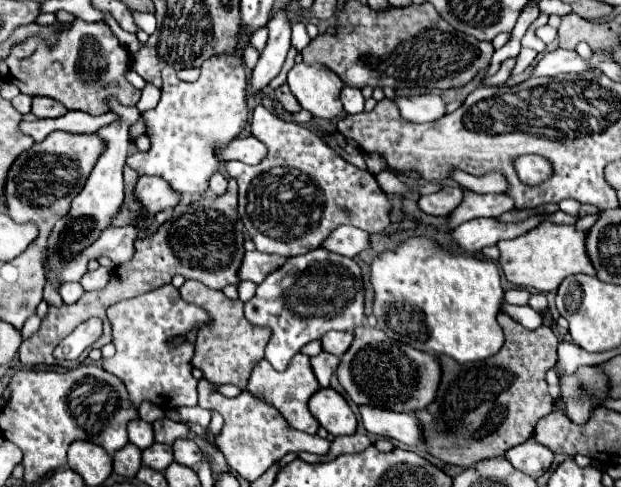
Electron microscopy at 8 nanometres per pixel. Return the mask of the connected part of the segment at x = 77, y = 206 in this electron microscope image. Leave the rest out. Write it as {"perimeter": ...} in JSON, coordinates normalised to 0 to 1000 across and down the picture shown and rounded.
{"perimeter":[[[172,203],[169,207],[176,228],[188,236],[188,244],[179,257],[163,261],[163,269],[156,269],[169,290],[172,290],[172,306],[163,314],[153,347],[147,351],[134,392],[118,409],[111,441],[98,446],[85,474],[79,478],[79,507],[76,507],[76,528],[69,532],[69,548],[76,548],[76,573],[85,581],[85,589],[95,598],[101,577],[95,573],[95,561],[101,552],[101,544],[108,540],[111,528],[130,520],[130,511],[143,507],[147,499],[153,499],[163,483],[163,474],[169,474],[172,466],[179,466],[182,441],[188,441],[198,409],[201,409],[201,388],[198,388],[198,343],[201,343],[201,326],[208,318],[211,294],[208,294],[208,261],[214,261],[214,253],[221,253],[221,244],[227,240],[221,220],[201,220],[198,211],[188,211],[188,203]]]}

